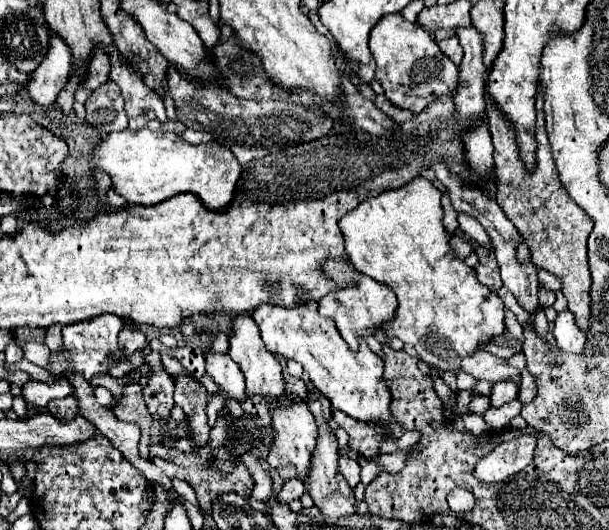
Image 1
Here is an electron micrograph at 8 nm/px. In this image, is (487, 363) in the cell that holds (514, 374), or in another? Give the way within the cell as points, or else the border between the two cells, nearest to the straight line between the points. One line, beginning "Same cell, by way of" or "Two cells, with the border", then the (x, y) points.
Same cell, by way of (501, 371)

